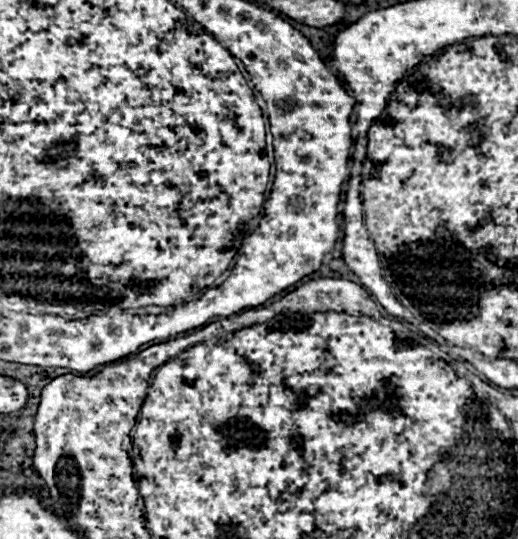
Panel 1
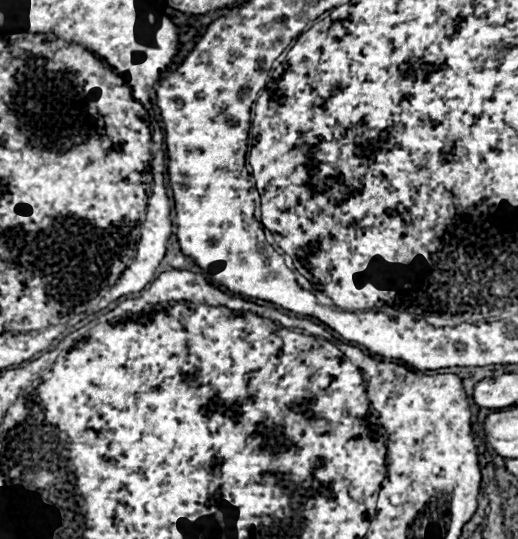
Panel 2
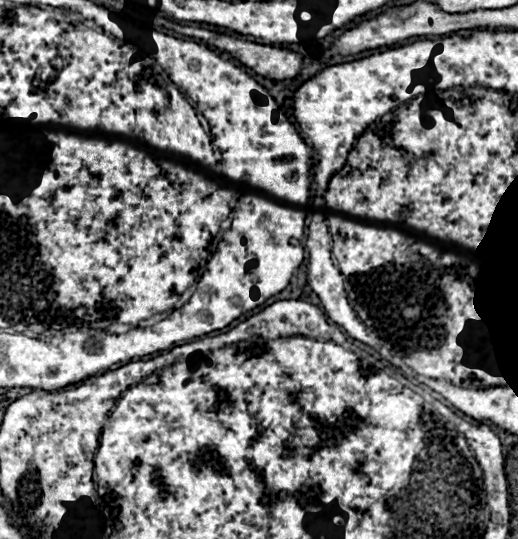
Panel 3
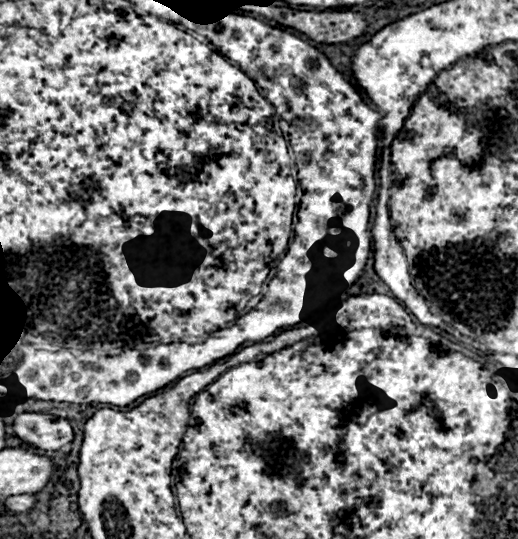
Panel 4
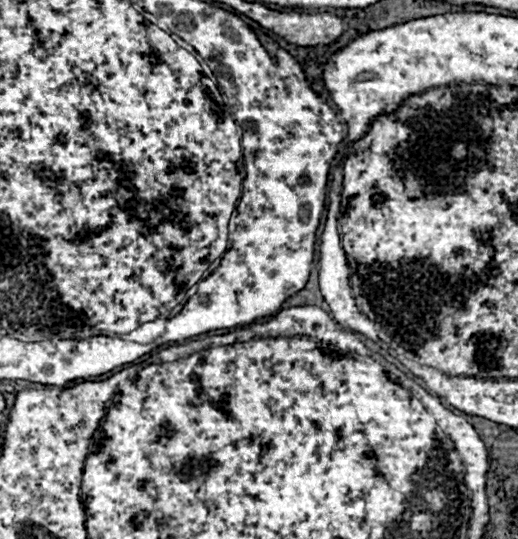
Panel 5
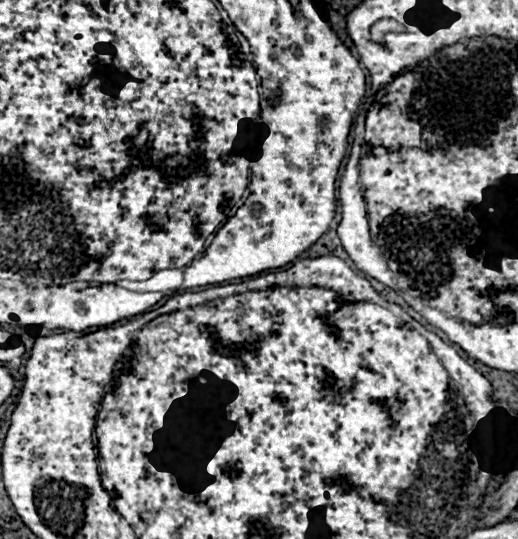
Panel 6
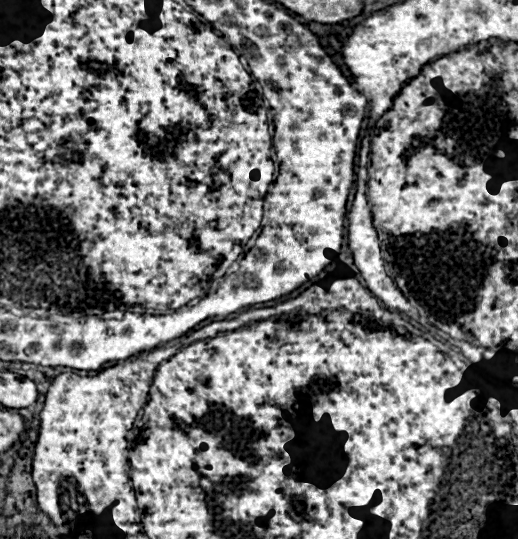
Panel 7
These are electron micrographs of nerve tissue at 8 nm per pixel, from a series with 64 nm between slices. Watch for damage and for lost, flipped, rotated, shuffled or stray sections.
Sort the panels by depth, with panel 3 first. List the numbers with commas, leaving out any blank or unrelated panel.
3, 1, 4, 7, 2, 5, 6

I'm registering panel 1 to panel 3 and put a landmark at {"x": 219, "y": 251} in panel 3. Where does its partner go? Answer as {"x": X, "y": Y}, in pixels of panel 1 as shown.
{"x": 250, "y": 235}

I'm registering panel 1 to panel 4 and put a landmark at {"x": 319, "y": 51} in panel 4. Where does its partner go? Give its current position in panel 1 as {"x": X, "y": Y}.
{"x": 305, "y": 32}

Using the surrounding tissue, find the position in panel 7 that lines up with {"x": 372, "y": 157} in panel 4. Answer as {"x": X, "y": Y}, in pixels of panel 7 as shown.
{"x": 351, "y": 141}

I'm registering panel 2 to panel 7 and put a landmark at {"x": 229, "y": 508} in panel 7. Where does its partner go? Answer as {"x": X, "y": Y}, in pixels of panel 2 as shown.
{"x": 283, "y": 504}

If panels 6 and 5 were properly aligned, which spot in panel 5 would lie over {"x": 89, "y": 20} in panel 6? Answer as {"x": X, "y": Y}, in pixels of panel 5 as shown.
{"x": 70, "y": 73}

